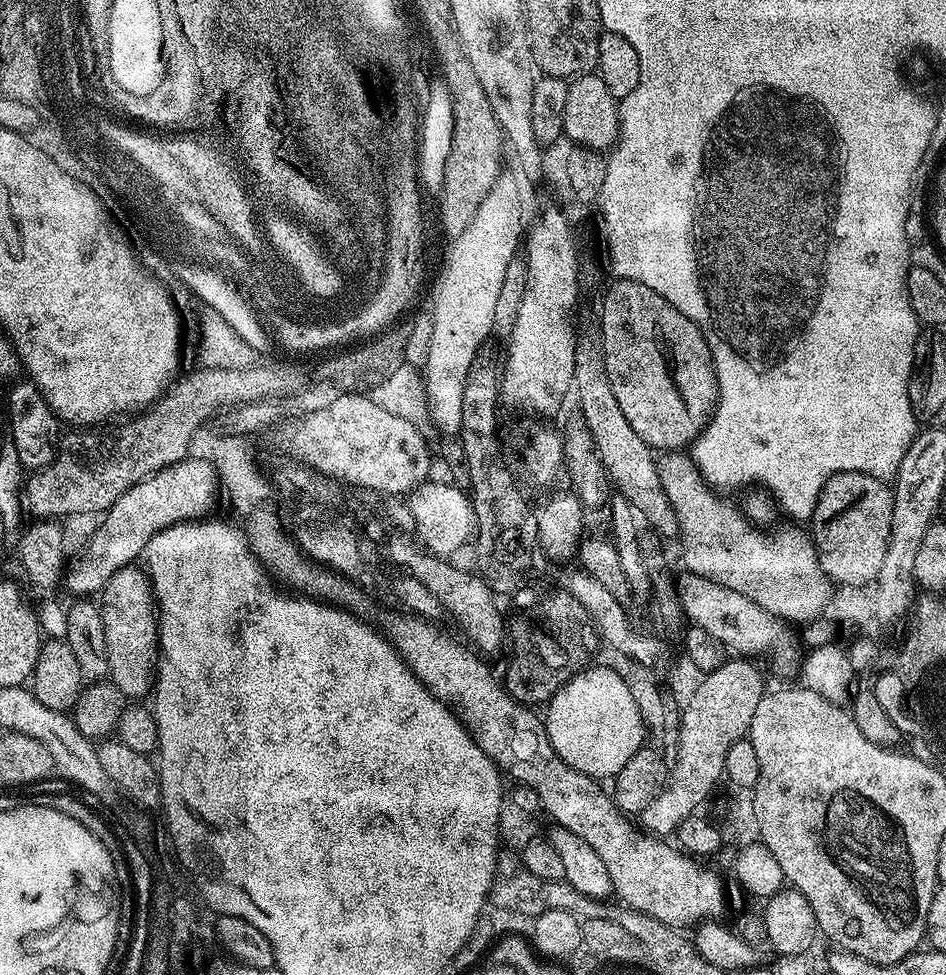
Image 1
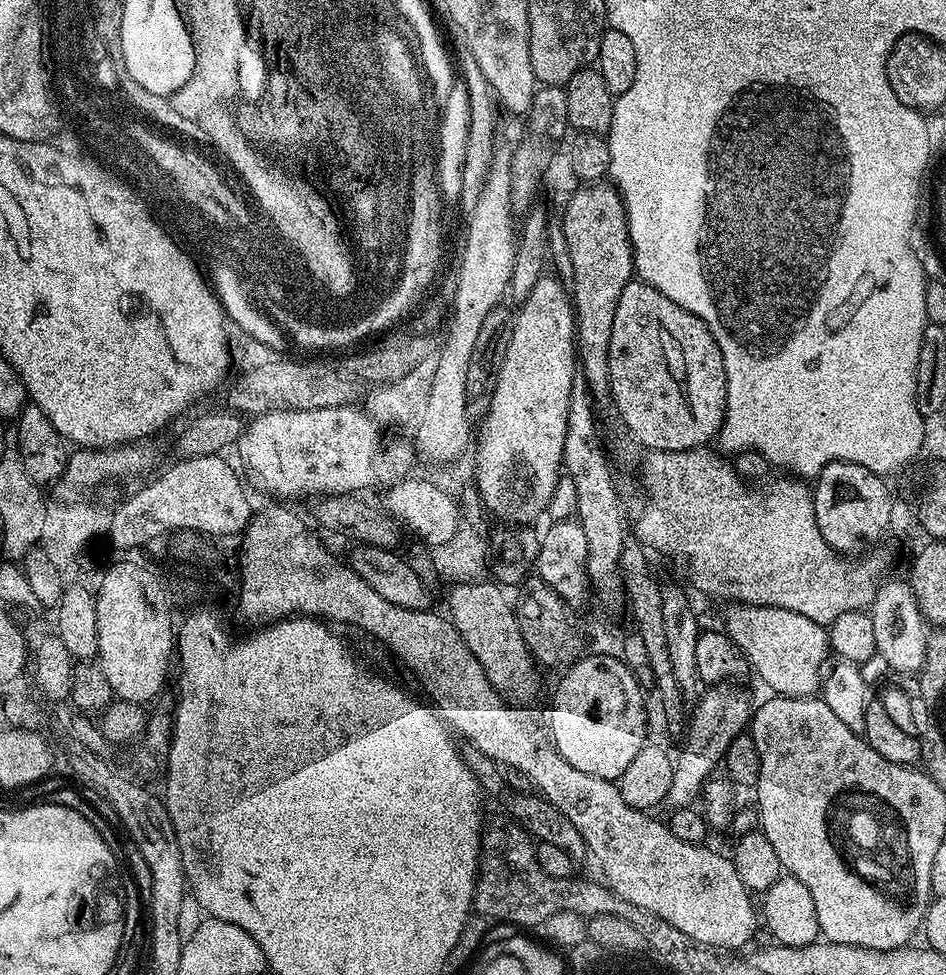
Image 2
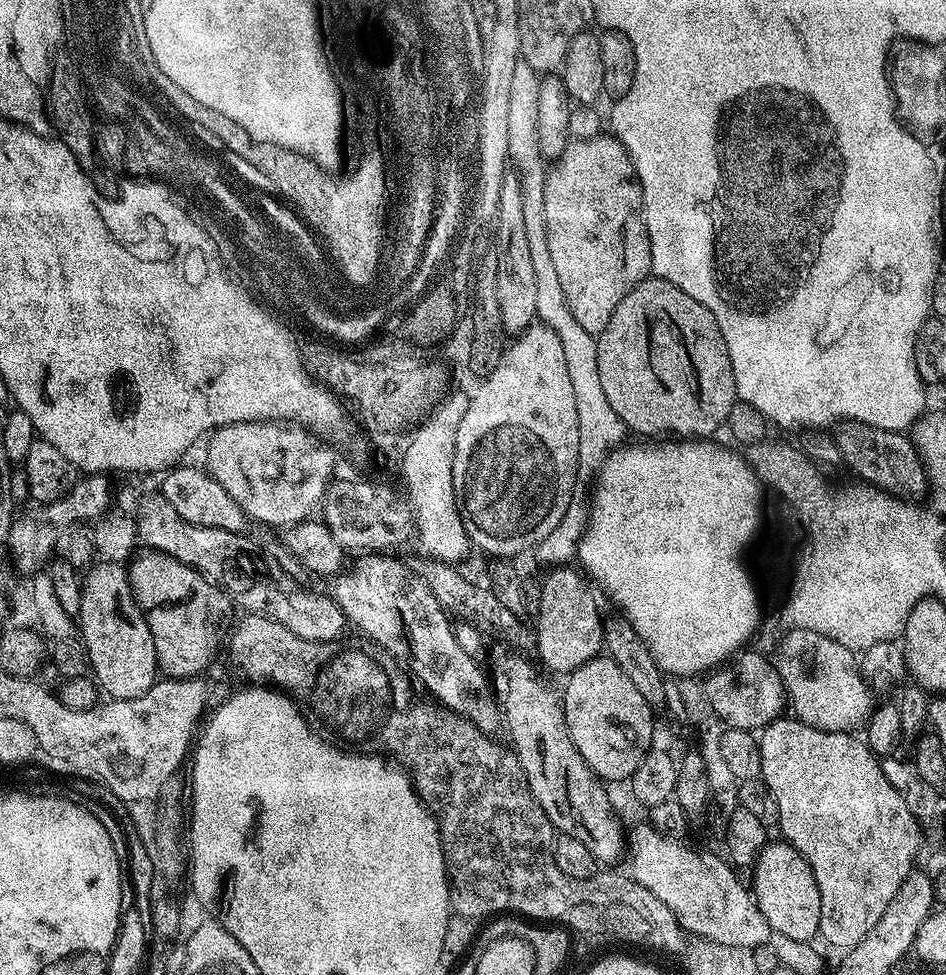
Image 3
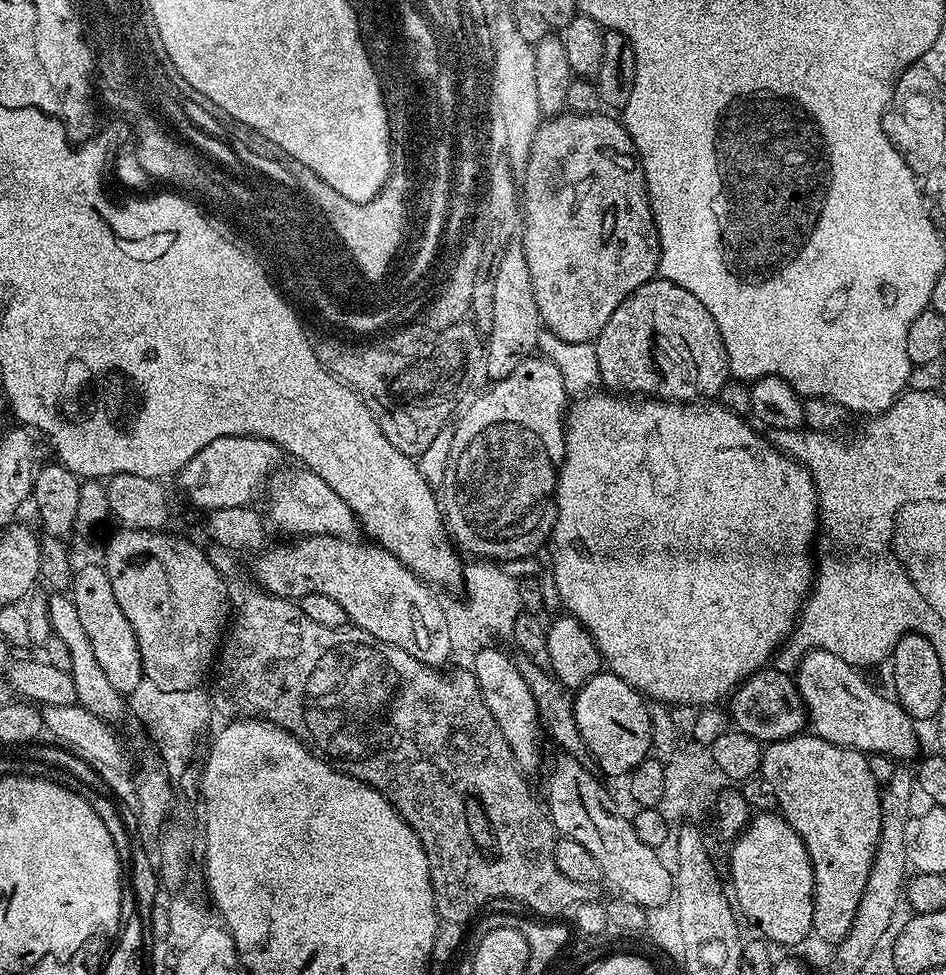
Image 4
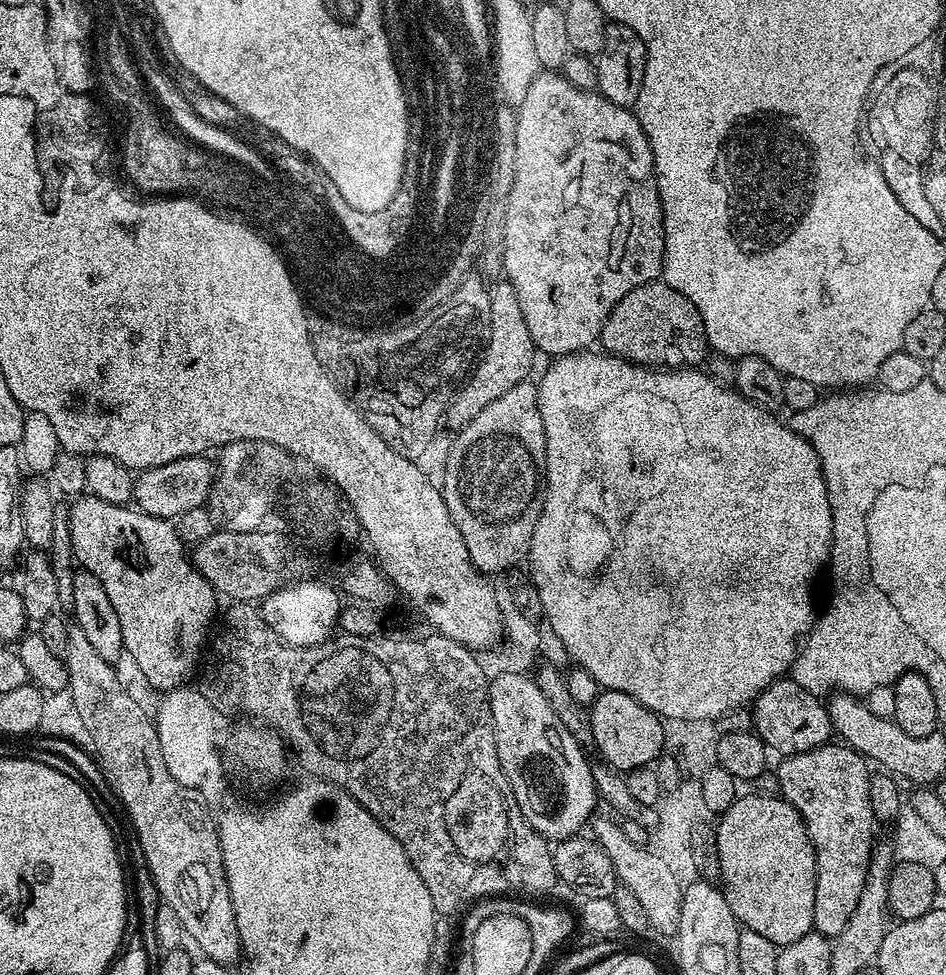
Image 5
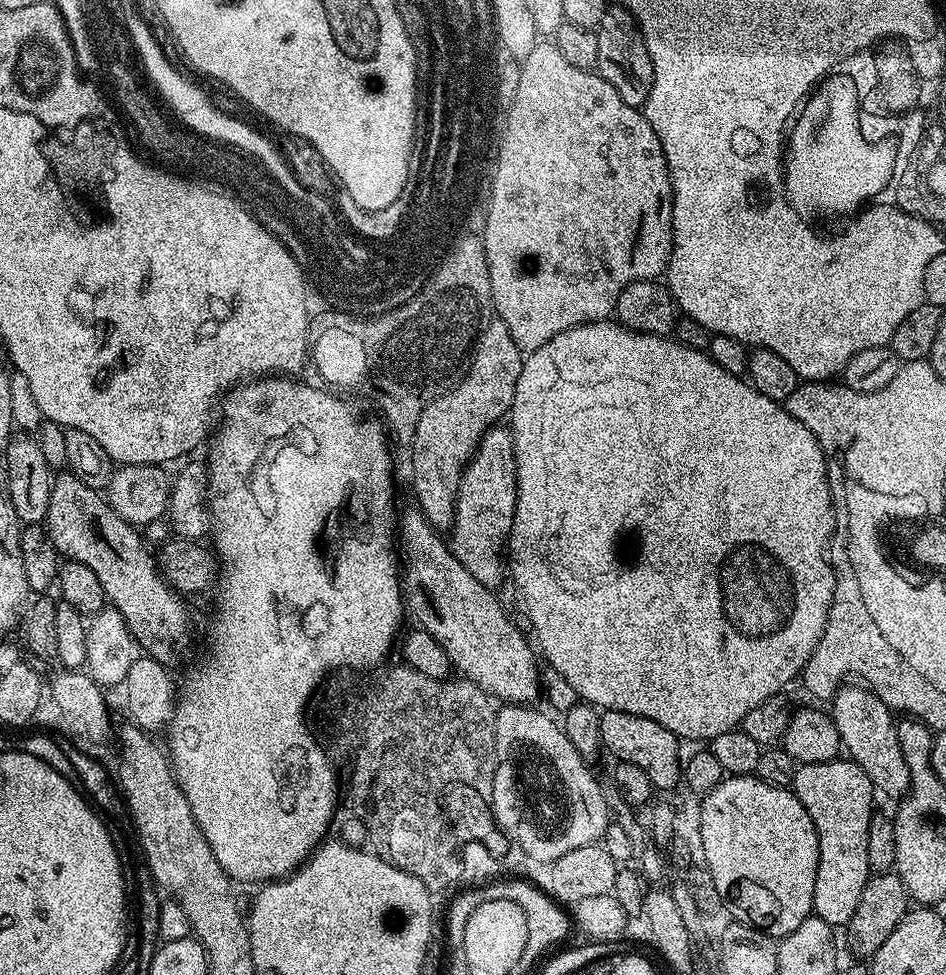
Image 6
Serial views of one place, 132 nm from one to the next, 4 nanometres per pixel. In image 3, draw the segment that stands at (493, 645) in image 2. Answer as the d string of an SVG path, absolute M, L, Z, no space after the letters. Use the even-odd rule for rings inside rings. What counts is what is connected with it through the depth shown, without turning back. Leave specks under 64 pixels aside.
M516 651L513 656L504 656L496 659L496 680L490 684L492 695L500 693L496 699L498 706L503 705L500 711L503 731L508 732L507 743L515 752L518 762L522 766L524 776L531 781L532 788L535 788L536 796L541 799L541 804L548 810L549 816L554 821L557 833L573 836L582 842L590 850L590 854L596 857L597 861L614 860L622 854L622 832L615 818L612 817L612 804L604 793L605 785L600 777L586 766L586 762L574 746L570 734L564 728L564 705L561 697L556 696L548 689L548 684L536 673L536 668L531 664L527 655Z

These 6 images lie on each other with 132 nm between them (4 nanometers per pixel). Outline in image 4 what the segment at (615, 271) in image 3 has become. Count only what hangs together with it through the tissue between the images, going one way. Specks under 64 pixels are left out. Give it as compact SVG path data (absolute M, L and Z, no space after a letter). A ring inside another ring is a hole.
M565 110L558 116L545 119L534 134L534 142L530 146L528 161L525 162L522 173L522 179L524 179L523 219L527 227L526 266L530 272L534 302L538 308L541 325L566 342L595 341L596 337L600 335L602 326L606 326L606 322L610 322L610 314L614 314L614 310L618 310L620 303L634 290L638 290L638 286L653 279L660 271L660 235L656 229L652 203L648 200L648 184L644 181L644 168L640 165L640 156L623 123L619 119L611 120L610 117L604 115Z

